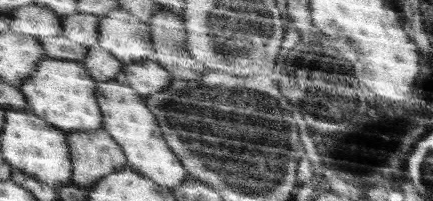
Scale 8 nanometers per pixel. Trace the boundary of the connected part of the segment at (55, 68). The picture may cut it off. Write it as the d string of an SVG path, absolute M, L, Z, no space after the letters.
M47 58L40 70L22 87L27 96L28 110L44 117L50 124L67 132L104 129L105 114L97 99L98 81L83 61Z

